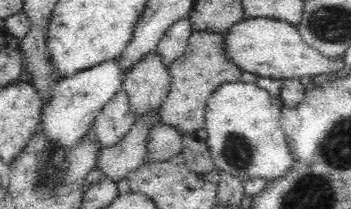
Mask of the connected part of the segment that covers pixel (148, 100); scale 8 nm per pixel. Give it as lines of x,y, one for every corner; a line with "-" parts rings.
156,49
145,53
141,61
133,63
124,75
122,89
128,93
129,105
137,119
162,105
171,82
168,65
164,64

